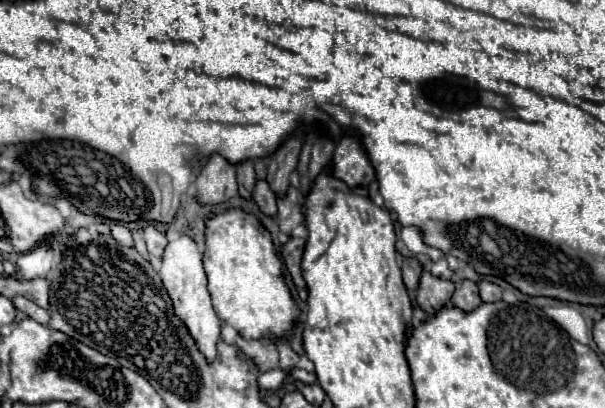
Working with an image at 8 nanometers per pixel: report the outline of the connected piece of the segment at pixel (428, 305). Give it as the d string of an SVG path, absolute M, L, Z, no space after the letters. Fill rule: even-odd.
M424 272L418 286L416 302L426 314L434 316L442 306L450 302L452 294L454 294L454 284L450 280L440 280L430 272Z

